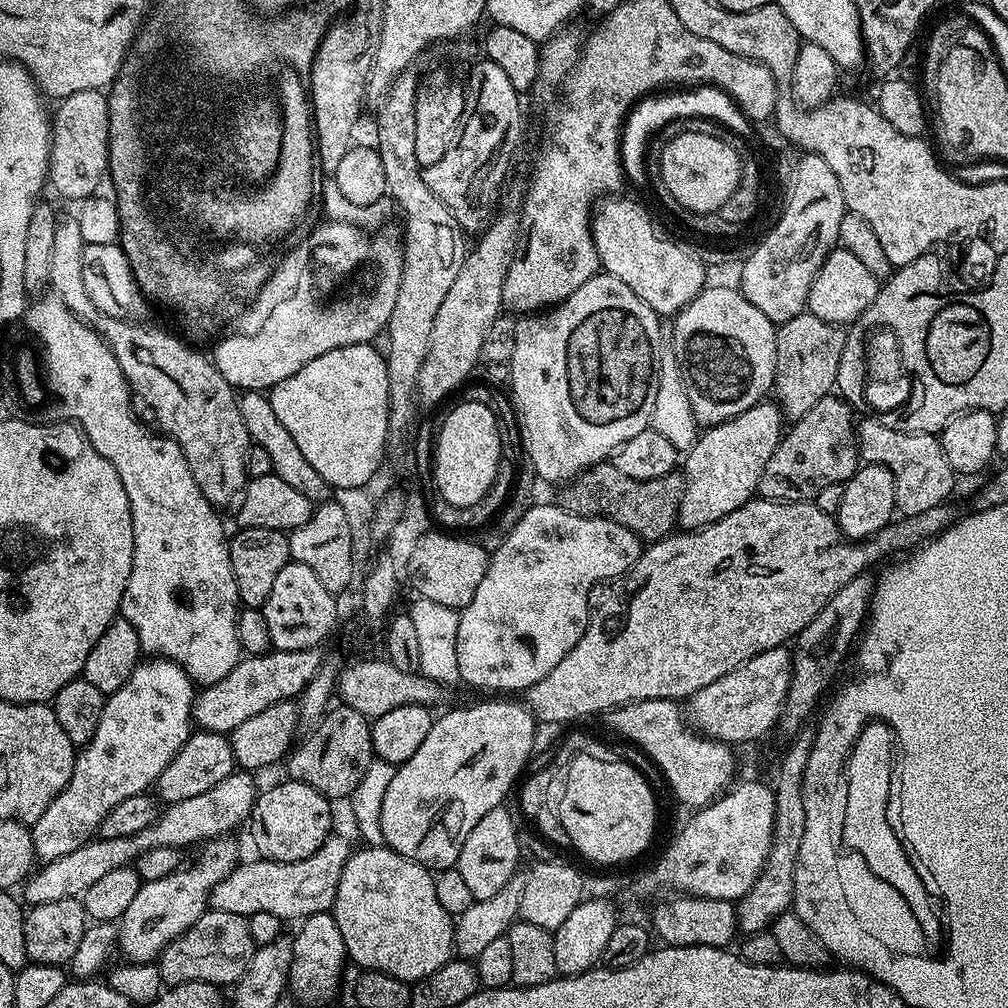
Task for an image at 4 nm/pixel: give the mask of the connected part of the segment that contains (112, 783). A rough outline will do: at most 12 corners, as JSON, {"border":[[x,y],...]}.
{"border":[[137,664],[70,782],[31,825],[35,859],[92,840],[194,731],[192,679]]}

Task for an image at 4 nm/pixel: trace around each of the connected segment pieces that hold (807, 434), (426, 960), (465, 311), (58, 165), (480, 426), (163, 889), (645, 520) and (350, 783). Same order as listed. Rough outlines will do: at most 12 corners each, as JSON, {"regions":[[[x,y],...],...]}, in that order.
{"regions":[[[823,396],[780,437],[758,489],[812,502],[862,464],[853,405]],[[357,847],[330,911],[357,969],[415,982],[453,959],[433,873]],[[522,216],[484,229],[434,318],[418,374],[421,405],[481,363],[502,314]],[[78,90],[52,121],[48,184],[83,202],[108,174],[108,97]],[[480,400],[434,436],[435,491],[474,506],[501,459],[500,424]],[[232,838],[145,880],[118,921],[123,959],[151,964],[236,869]],[[611,462],[580,473],[559,503],[607,516],[641,541],[677,527],[684,478],[635,480]],[[329,707],[287,775],[332,802],[374,759],[369,717]]]}

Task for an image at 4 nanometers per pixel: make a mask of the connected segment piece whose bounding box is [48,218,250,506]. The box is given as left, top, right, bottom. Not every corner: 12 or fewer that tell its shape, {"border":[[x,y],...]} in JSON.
{"border":[[75,218],[54,230],[51,291],[118,358],[200,493],[250,477],[248,422],[207,355],[104,316],[83,286]]}

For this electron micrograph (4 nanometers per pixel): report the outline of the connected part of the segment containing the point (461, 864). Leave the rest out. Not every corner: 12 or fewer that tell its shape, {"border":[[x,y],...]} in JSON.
{"border":[[501,806],[470,830],[455,868],[470,894],[498,894],[520,864],[516,820]]}

